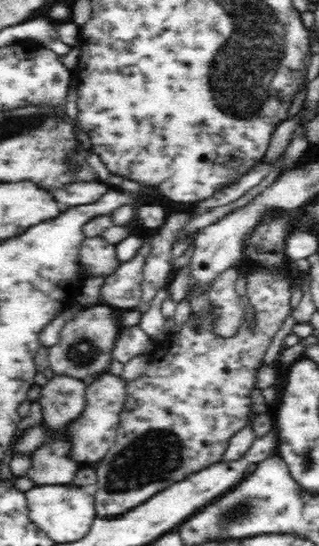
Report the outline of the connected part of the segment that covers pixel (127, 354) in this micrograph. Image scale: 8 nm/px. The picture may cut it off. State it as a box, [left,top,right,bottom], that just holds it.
[113,325,157,364]

